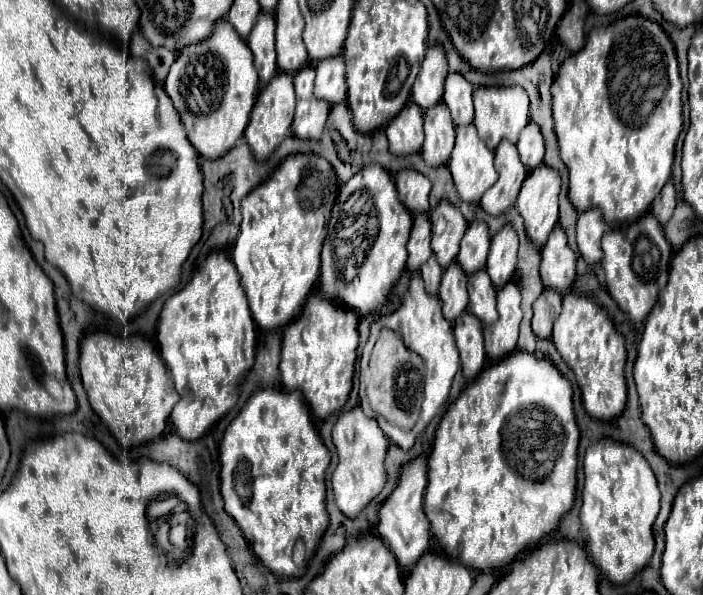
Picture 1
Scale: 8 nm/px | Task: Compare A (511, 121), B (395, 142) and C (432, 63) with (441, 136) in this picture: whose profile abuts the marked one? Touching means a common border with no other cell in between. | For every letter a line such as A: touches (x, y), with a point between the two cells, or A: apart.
A: apart
B: touches (423, 131)
C: touches (433, 105)

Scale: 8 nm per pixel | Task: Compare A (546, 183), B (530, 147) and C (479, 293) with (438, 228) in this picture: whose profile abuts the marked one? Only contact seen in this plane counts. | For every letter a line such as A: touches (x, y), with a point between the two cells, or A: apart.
A: apart
B: apart
C: apart

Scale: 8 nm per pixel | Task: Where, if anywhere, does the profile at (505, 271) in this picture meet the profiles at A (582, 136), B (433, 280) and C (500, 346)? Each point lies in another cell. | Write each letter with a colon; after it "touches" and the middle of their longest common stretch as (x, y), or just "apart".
A: apart
B: apart
C: touches (504, 284)

